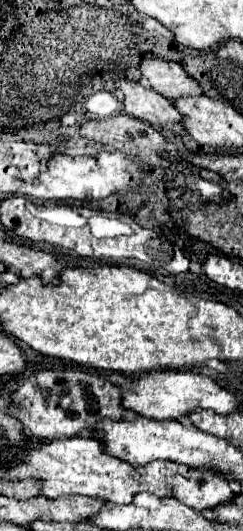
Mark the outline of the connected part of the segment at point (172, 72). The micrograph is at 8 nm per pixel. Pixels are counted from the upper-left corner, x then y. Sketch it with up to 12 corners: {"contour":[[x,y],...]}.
{"contour":[[149,59],[139,65],[167,99],[199,97],[201,87],[181,63]]}

